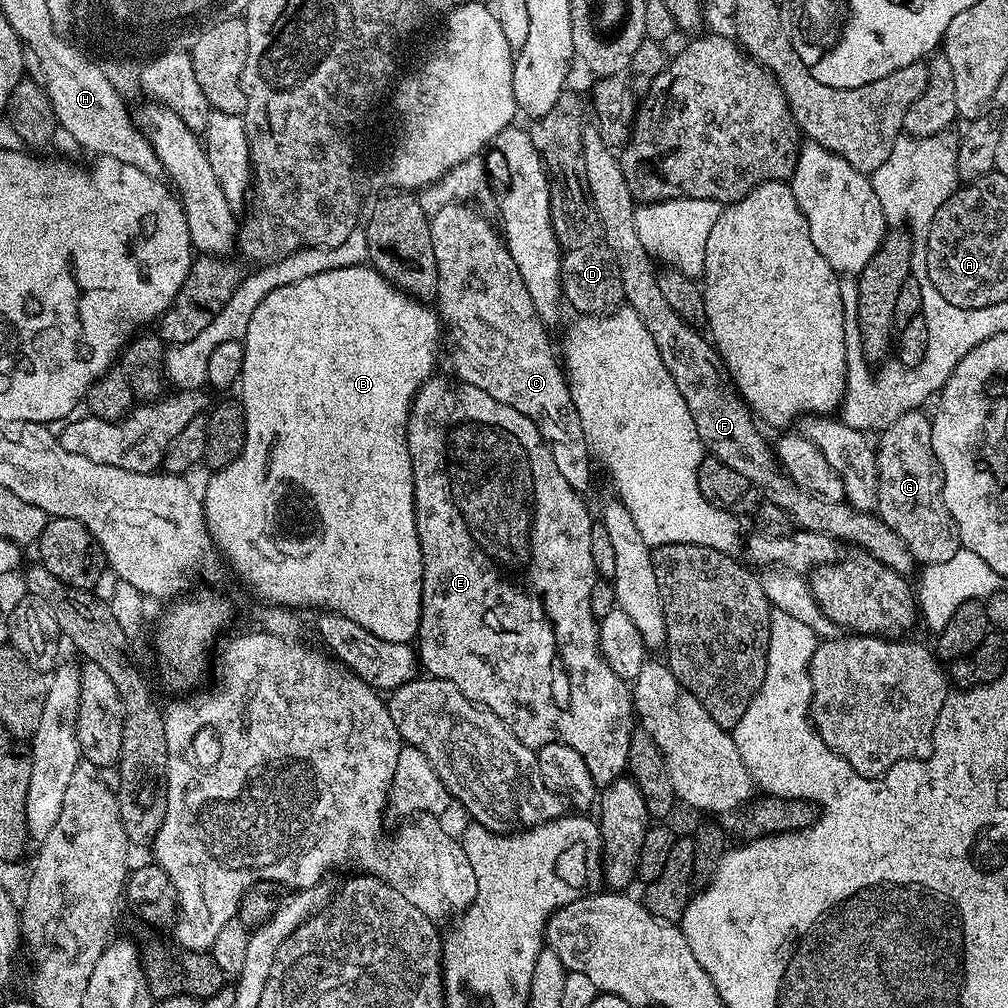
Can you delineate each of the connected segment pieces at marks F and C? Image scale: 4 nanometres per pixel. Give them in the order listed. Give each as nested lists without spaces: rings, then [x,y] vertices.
[[[585,126],[582,130],[582,154],[586,162],[588,193],[592,196],[594,210],[598,210],[598,222],[602,222],[606,246],[610,246],[610,254],[614,254],[618,262],[624,300],[627,307],[634,309],[638,318],[642,318],[642,326],[650,330],[650,338],[654,338],[658,354],[662,354],[662,366],[666,366],[674,378],[678,394],[686,398],[686,410],[690,410],[690,418],[694,418],[698,438],[704,443],[705,449],[726,462],[730,470],[738,470],[742,478],[746,478],[762,493],[767,503],[780,509],[787,519],[789,516],[797,529],[826,534],[848,546],[864,540],[864,520],[860,520],[858,509],[847,502],[828,500],[814,492],[807,492],[784,475],[770,440],[768,444],[767,438],[756,429],[757,421],[752,409],[729,387],[730,377],[720,359],[720,353],[703,335],[700,337],[696,333],[699,331],[693,325],[674,314],[670,302],[666,302],[662,290],[658,290],[657,267],[645,246],[642,246],[635,226],[637,201],[632,199],[630,186],[626,186],[626,174],[622,174],[619,155],[602,142],[595,126]]]
[[[464,202],[452,203],[443,206],[438,214],[430,218],[434,258],[438,262],[438,315],[446,329],[446,348],[452,351],[455,375],[470,386],[478,386],[478,390],[486,390],[490,398],[498,398],[498,402],[514,406],[518,414],[526,414],[526,418],[538,426],[542,438],[548,442],[562,478],[570,482],[574,491],[587,493],[594,462],[590,457],[588,439],[582,430],[578,410],[572,401],[572,390],[566,374],[559,364],[557,353],[556,356],[552,353],[552,344],[548,341],[549,329],[534,310],[534,302],[530,302],[530,292],[522,282],[522,274],[518,274],[518,266],[514,266],[508,245],[493,221],[491,224],[482,213],[467,207],[470,206]]]

